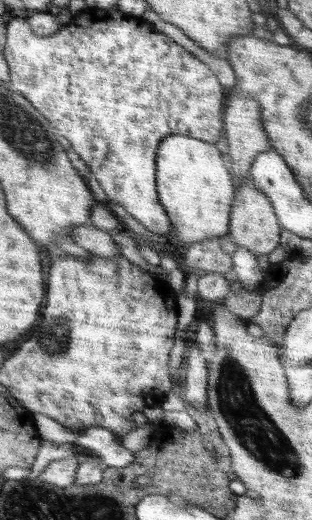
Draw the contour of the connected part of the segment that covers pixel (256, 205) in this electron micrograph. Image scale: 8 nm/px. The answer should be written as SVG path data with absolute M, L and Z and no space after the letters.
M250 174L247 177L240 177L234 183L235 190L230 211L229 238L238 248L245 248L255 256L271 254L277 247L280 247L282 227L279 225L269 198L255 187Z

